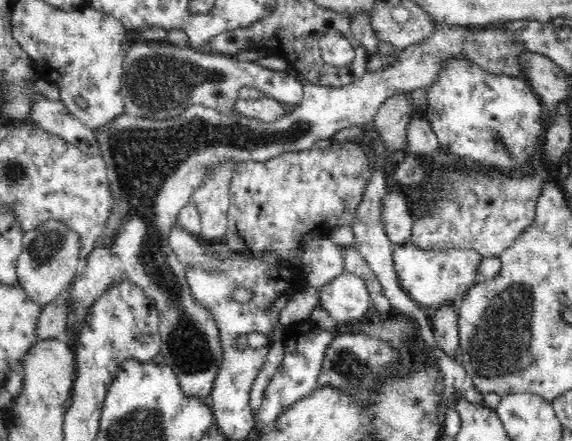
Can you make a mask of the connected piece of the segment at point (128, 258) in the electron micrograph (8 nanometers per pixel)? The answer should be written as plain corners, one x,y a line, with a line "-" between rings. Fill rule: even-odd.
505,21
489,23
486,25
445,25
435,23
433,35
429,39
419,41
415,45
400,51
399,59
381,71
366,73
357,83
351,83
343,87
323,87
313,85
305,81
294,71
291,73
299,82
303,84
304,95
299,105
291,108
288,112
273,123
265,123
247,116
230,112
229,114
205,107
204,105
191,105
181,112
177,117
168,120
143,119
134,115
127,115
123,112
112,121
110,126
105,126
94,130
95,137
99,142
100,156
104,159
108,167
108,180
111,194
113,194
113,209
109,215
109,221
105,225
105,233
97,241
93,254
88,258
88,265
85,272
77,277
71,285
70,305
72,305
72,319
69,323
69,333
67,342
74,344
77,333
81,329
87,315
90,314
92,306
97,299
105,293
109,287
119,282
131,282
139,286
145,295
154,303
154,307
160,316
160,353
164,357
163,363
167,364
178,378
178,383
188,396
197,396
205,402
209,402
213,383
217,379
217,371
222,362
223,350
220,342
220,333
211,312
205,310
197,299
191,295
189,283
186,277
188,270
187,263
181,263
177,256
173,254
173,249
169,245
169,233
173,229
173,223
177,222
179,211
187,205
193,191
195,191
208,176
208,173
222,164
225,160
235,160
237,162
265,162
273,157
277,157
287,151
303,151
313,147
318,141
330,138
341,129
349,127
364,127
365,135
373,141
374,168
370,180
365,186
359,207
355,212
352,221
352,230
355,237
357,251
363,256
372,273
381,283
385,297
390,301
395,313
404,315
406,318
419,323
421,338
426,345
429,345
436,357
436,363
440,366
444,375
446,395
444,403
453,404
461,397
465,378
468,376
463,367
462,360
448,355
437,344
430,319
419,309
414,299
401,287
395,274
393,262
393,243
387,237
382,222
382,199
387,195
387,182
383,173
383,164
386,157
385,144
381,142
381,136
375,130
374,119
381,104
390,95
397,96
401,92
411,92
414,89
427,88
433,86
437,81
437,75
445,69
445,63
455,56
464,57
471,63
478,65
485,71
492,72
493,75
509,75
521,77
522,67
518,63
518,55
527,53
527,48
518,41
516,35
508,35
500,29
506,26

